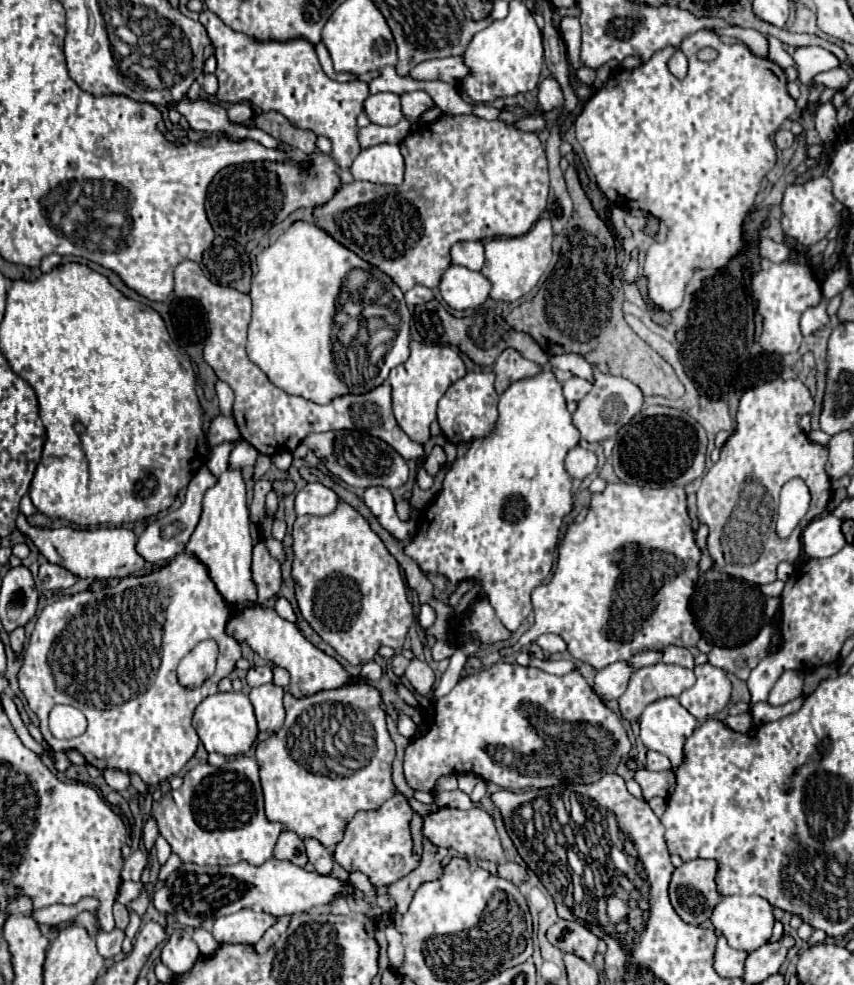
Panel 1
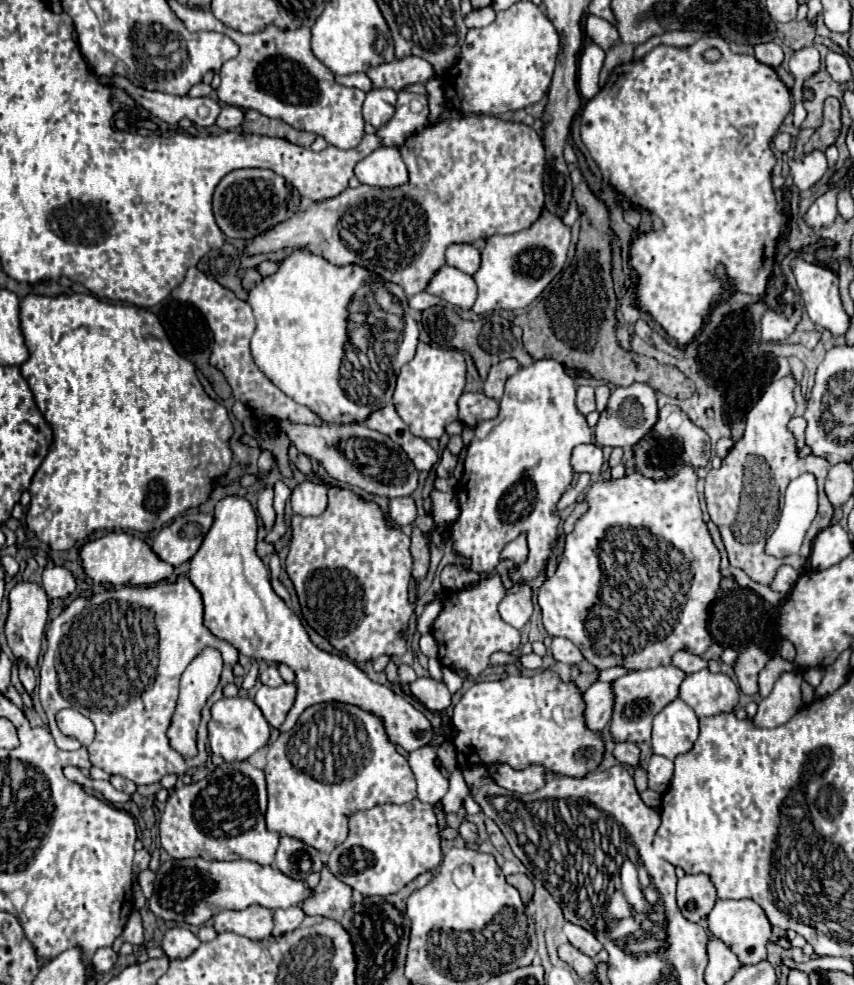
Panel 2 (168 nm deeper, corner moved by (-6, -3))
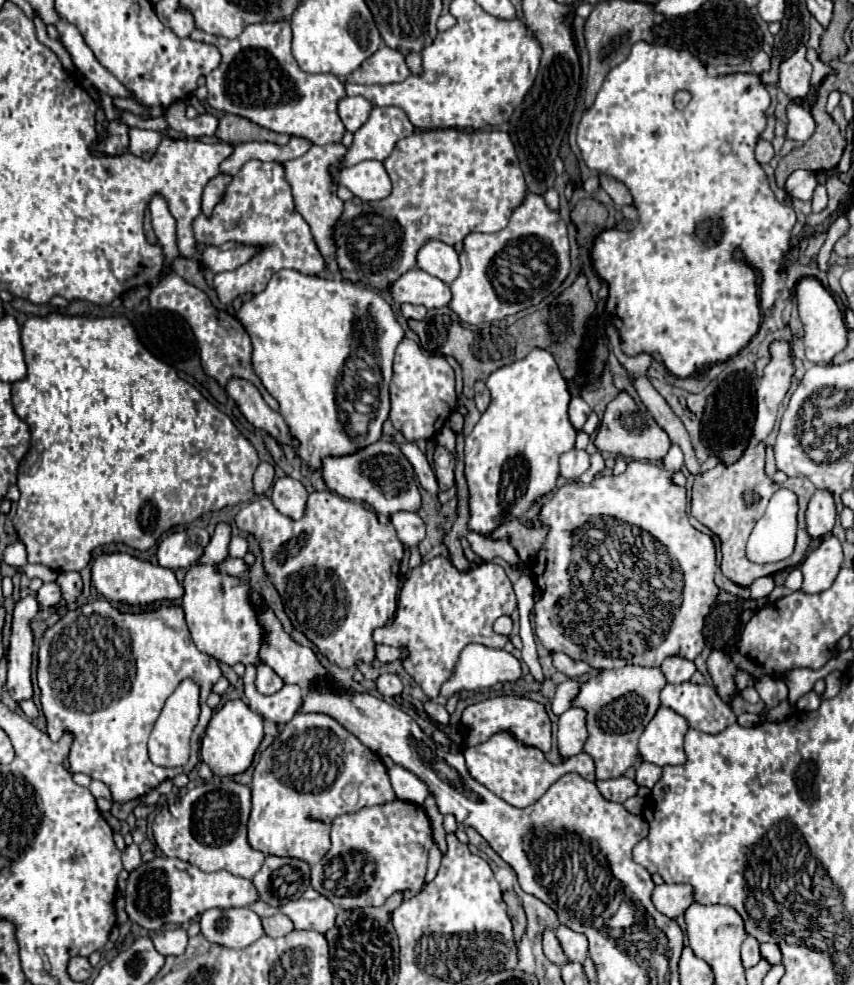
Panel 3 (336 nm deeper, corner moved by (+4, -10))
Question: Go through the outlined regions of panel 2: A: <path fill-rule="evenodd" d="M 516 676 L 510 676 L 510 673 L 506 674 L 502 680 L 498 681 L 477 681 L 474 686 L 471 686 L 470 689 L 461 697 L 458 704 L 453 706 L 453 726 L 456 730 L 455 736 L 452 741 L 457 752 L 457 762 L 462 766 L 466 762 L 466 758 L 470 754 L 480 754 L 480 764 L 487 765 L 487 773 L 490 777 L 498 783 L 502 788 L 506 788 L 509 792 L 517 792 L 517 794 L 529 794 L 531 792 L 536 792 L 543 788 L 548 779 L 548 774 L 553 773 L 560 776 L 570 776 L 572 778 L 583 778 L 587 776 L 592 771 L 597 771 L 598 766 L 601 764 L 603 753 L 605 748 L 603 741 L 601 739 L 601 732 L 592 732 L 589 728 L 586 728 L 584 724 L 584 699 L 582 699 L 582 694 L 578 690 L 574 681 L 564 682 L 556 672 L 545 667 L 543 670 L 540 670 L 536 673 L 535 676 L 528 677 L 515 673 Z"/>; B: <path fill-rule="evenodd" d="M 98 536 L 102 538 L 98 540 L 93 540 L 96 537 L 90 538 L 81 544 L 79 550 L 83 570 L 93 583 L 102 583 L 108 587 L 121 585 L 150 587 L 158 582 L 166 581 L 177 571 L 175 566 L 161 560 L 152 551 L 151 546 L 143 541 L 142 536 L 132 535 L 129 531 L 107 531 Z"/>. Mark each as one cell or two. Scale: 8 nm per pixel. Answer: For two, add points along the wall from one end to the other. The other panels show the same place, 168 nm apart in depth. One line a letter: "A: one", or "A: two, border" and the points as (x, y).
A: two, border (486, 764), (506, 762), (519, 769), (530, 763), (538, 763), (548, 773)
B: one

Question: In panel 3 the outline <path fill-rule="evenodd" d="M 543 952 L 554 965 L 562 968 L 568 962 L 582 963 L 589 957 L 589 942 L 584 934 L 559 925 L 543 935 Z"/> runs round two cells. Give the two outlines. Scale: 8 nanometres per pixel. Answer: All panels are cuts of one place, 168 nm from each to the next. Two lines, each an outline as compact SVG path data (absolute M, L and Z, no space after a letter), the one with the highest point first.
M562 924L555 929L555 934L569 962L581 964L589 957L589 942L584 934L573 931Z
M555 930L545 931L543 935L543 949L546 958L554 965L562 968L569 962L562 946L560 946L560 942L558 942L558 938L556 938Z

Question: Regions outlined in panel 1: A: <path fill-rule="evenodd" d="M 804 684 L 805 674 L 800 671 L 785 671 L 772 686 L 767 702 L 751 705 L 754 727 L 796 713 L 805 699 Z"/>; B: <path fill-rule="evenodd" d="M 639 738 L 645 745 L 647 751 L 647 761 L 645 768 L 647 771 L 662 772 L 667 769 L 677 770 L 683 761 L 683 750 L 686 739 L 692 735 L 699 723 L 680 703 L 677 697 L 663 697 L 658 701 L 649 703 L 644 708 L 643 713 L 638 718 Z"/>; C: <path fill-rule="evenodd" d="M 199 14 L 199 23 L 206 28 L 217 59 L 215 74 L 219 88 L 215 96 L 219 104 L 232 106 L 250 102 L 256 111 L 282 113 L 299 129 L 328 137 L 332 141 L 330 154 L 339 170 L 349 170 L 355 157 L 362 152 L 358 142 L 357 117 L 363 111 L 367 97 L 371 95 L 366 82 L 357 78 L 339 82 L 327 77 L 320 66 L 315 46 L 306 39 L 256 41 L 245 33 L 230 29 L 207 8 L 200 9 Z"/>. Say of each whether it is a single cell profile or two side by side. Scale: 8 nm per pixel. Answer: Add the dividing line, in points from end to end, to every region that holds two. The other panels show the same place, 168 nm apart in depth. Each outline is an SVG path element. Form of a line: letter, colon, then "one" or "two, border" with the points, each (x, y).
A: two, border (803, 695), (782, 704), (774, 705), (767, 703)
B: two, border (649, 750), (661, 752), (669, 760), (671, 767)
C: one

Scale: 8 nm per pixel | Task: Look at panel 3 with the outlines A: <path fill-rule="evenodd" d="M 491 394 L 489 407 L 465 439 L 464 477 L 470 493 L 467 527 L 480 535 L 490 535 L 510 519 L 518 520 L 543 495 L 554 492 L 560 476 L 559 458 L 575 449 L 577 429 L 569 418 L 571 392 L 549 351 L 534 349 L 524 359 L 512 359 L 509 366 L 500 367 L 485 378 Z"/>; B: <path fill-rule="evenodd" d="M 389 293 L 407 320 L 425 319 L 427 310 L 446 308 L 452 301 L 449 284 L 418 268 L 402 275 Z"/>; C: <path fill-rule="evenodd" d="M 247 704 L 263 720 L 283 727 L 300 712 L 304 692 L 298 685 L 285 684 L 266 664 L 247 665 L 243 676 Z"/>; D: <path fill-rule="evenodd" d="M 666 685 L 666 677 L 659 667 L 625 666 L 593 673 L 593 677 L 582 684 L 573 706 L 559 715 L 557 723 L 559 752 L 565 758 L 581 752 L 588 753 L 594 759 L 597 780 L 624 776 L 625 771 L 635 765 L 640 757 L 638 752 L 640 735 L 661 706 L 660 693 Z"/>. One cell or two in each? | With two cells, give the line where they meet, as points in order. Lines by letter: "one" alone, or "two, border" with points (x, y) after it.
A: one
B: two, border (400, 307), (405, 302), (409, 302), (421, 304), (426, 310)
C: two, border (255, 666), (253, 684), (259, 692), (272, 694), (285, 684)
D: two, border (573, 706), (580, 706), (586, 713), (585, 719), (588, 736), (583, 744), (583, 751)

